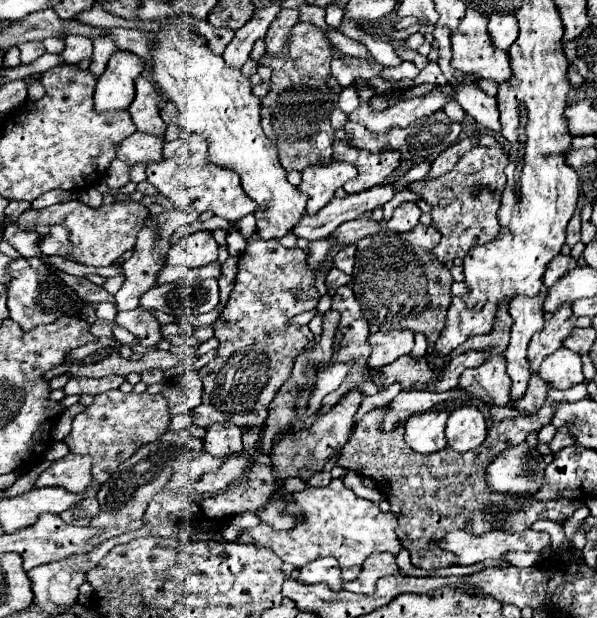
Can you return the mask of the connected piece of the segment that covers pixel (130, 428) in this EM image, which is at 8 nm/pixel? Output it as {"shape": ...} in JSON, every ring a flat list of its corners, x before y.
{"shape":[[108,390,94,396,92,404,74,418,72,432,64,438,72,454,90,454,92,456,92,476,98,484,104,484,112,472,134,452,136,446,158,440,168,432,170,426,170,408,162,394,124,394,120,390]]}

